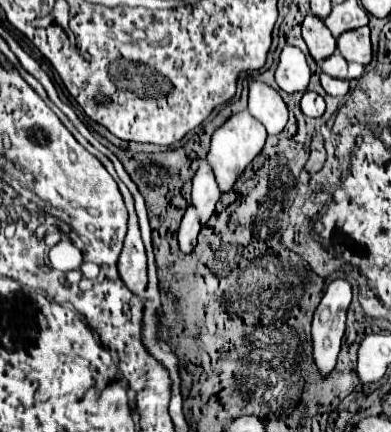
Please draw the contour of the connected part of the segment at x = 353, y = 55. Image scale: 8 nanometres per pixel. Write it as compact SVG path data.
M360 27L354 31L346 31L338 37L338 49L342 57L348 61L356 61L368 65L372 59L372 43L370 43L370 29Z

